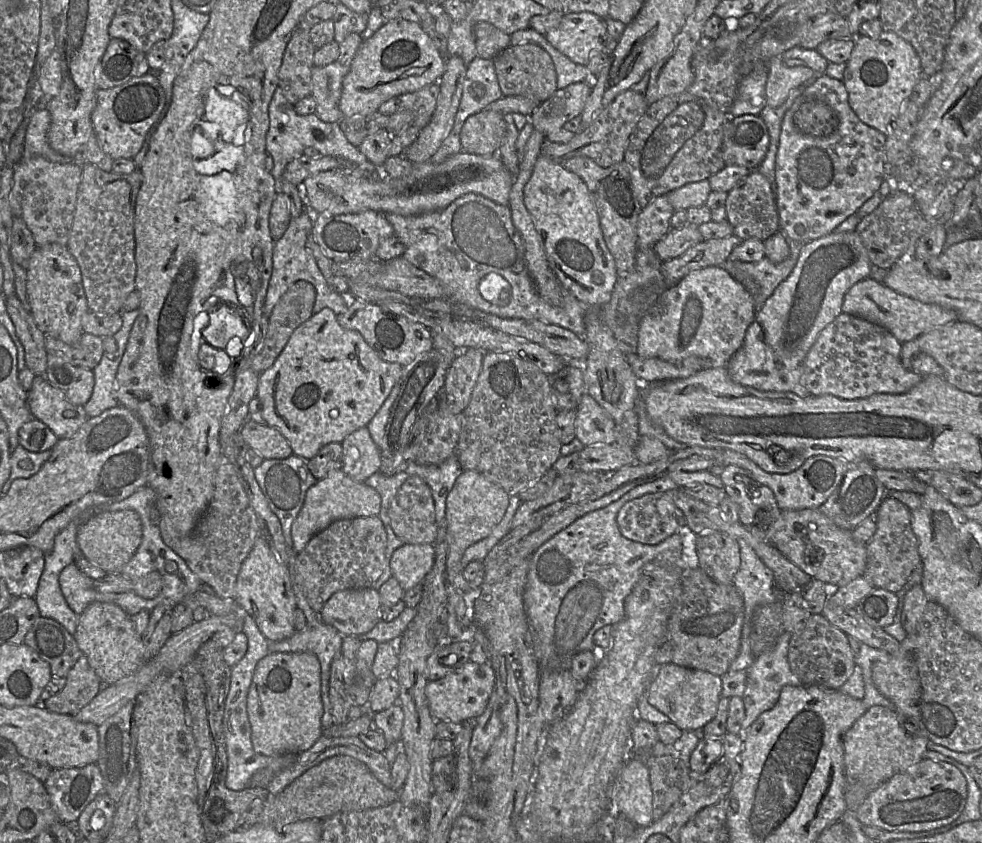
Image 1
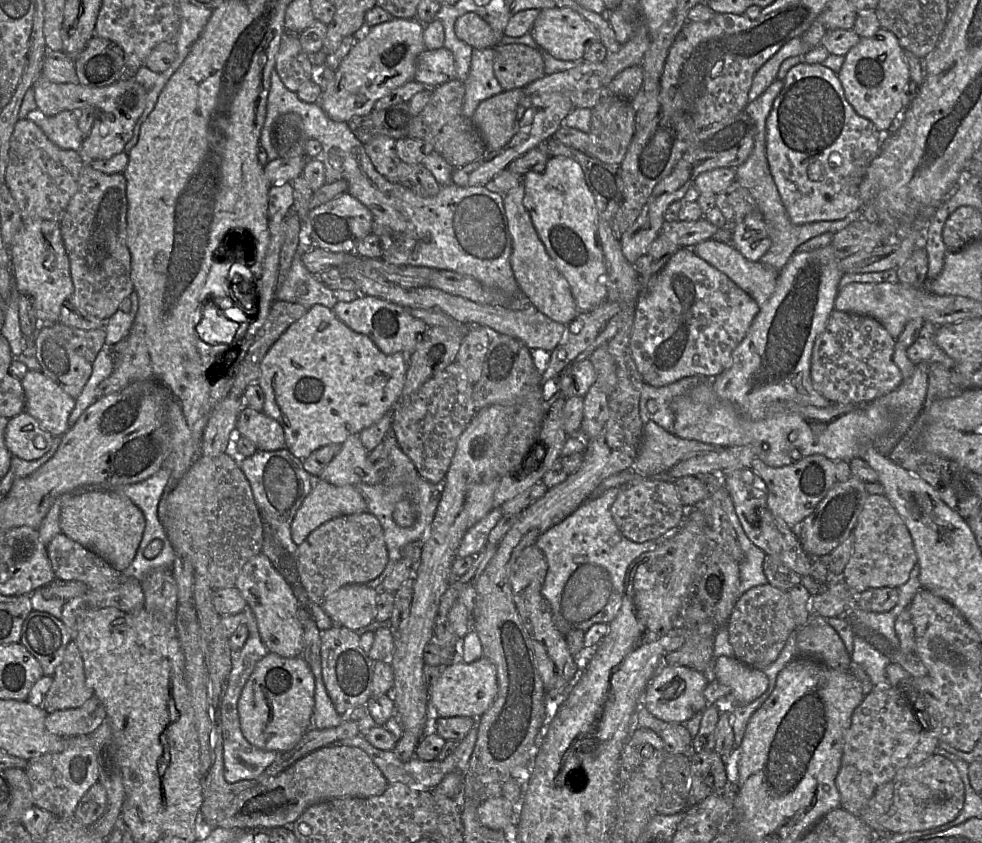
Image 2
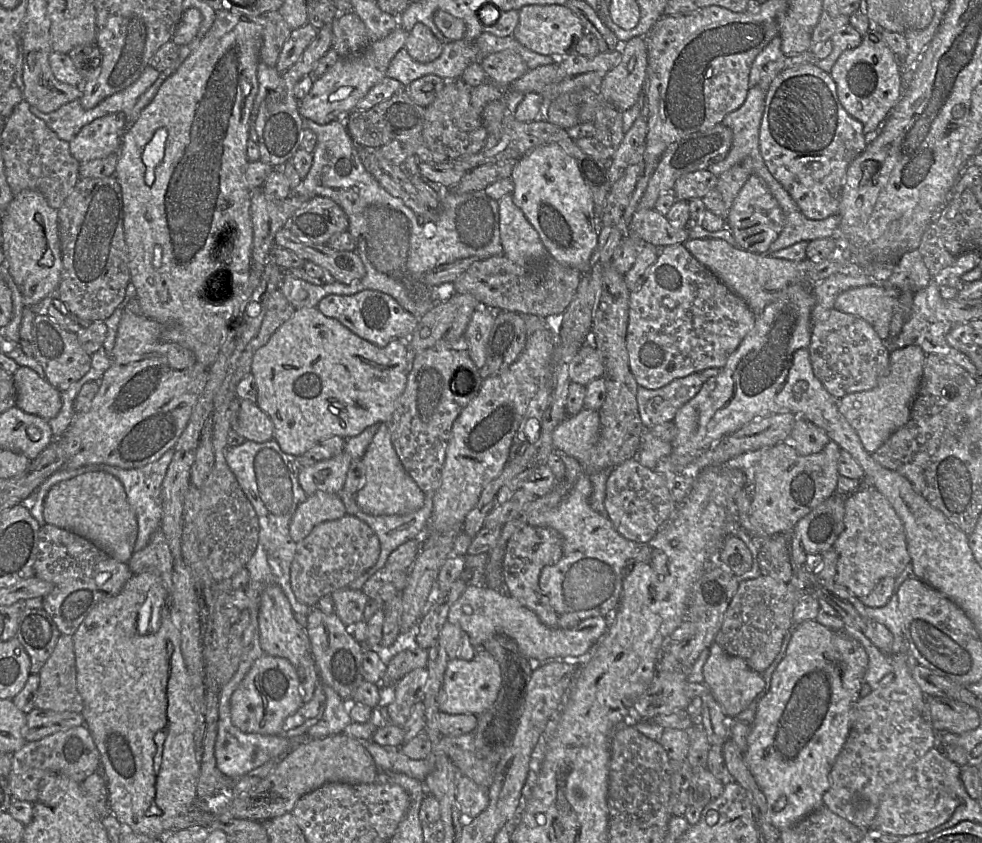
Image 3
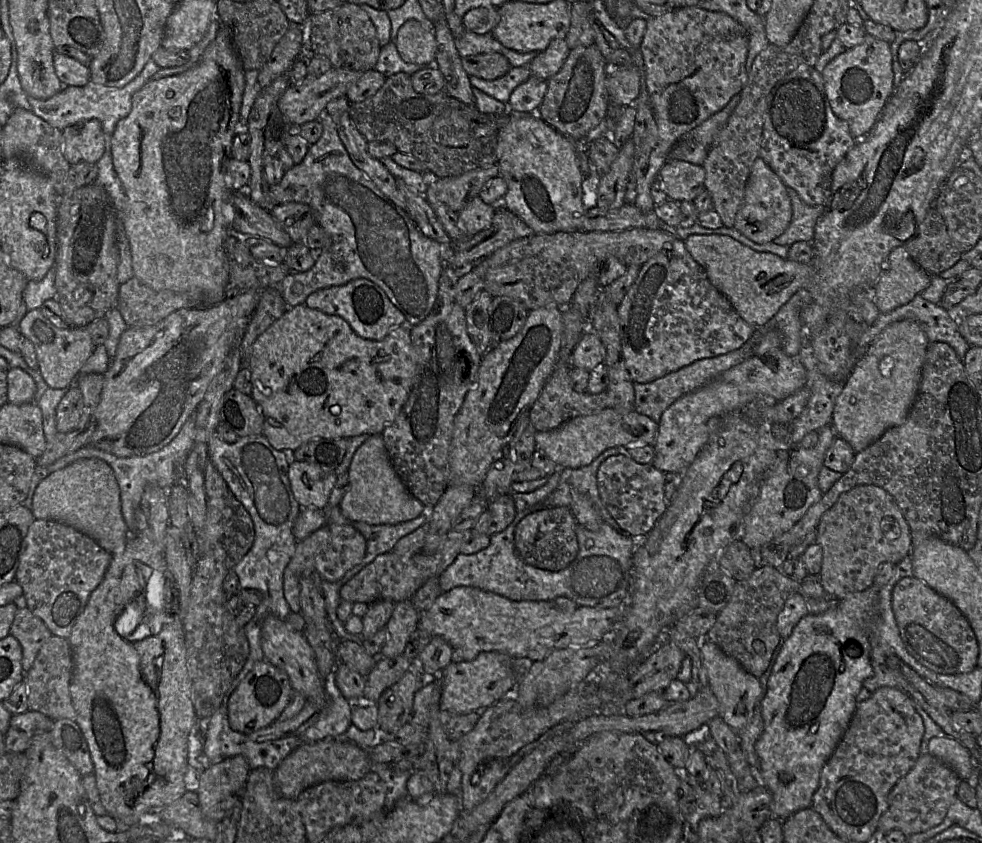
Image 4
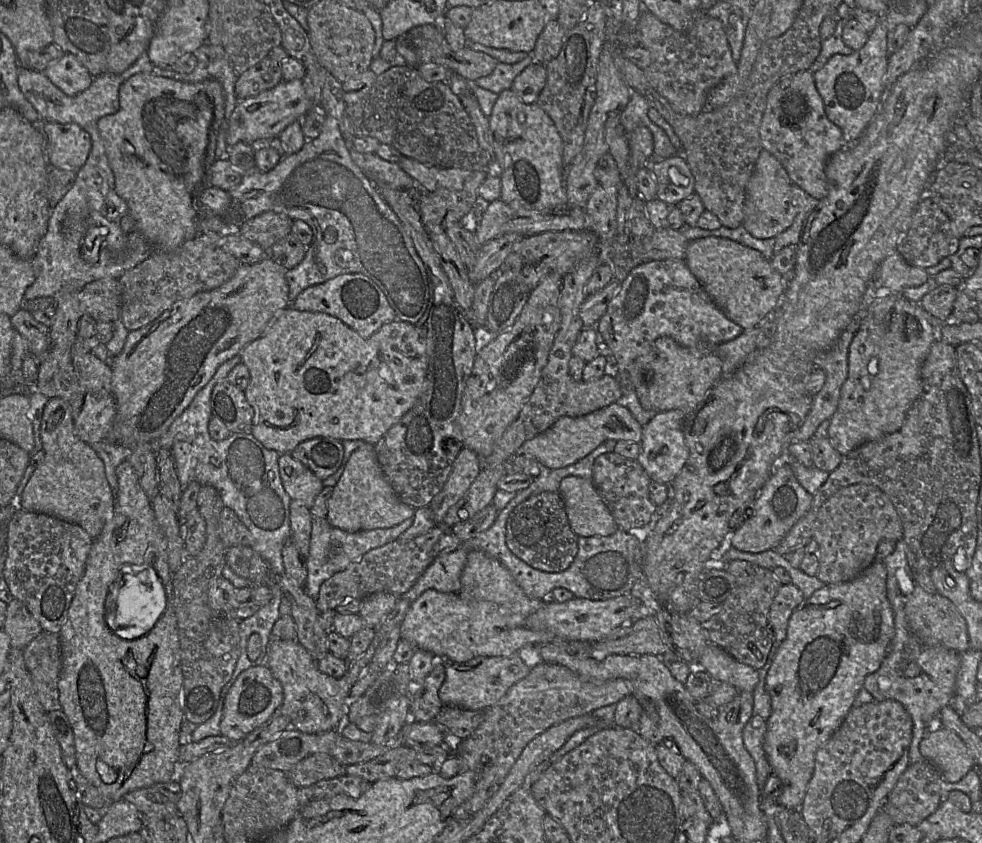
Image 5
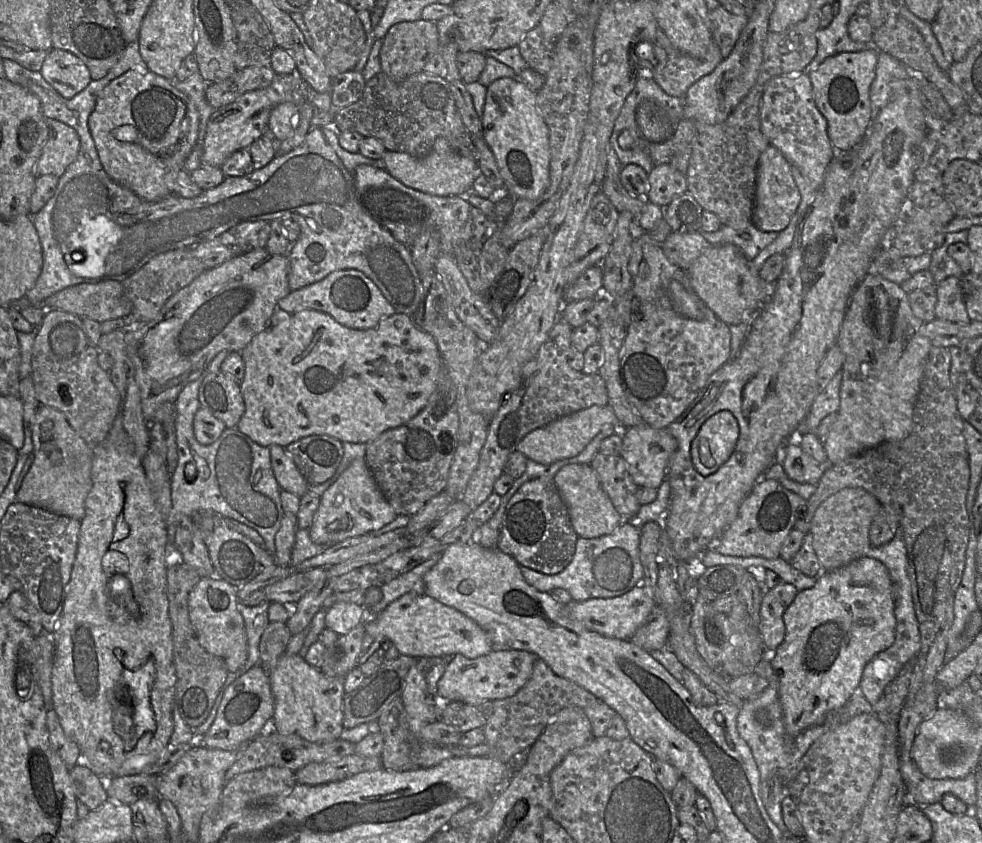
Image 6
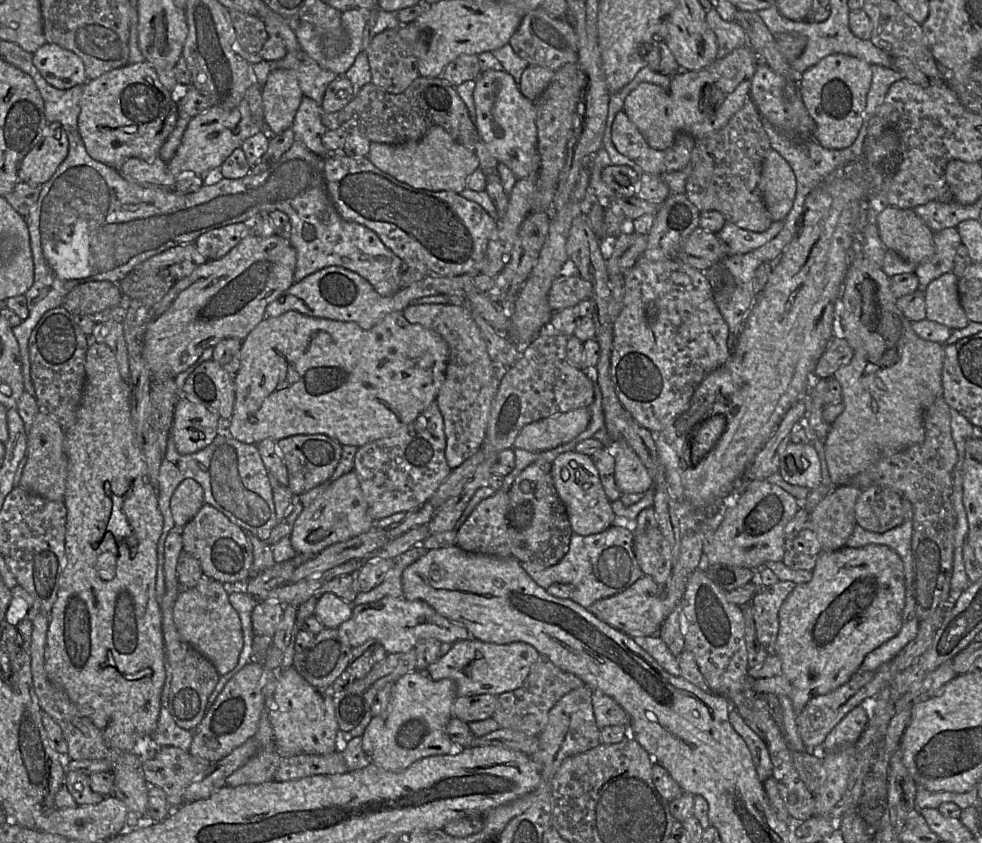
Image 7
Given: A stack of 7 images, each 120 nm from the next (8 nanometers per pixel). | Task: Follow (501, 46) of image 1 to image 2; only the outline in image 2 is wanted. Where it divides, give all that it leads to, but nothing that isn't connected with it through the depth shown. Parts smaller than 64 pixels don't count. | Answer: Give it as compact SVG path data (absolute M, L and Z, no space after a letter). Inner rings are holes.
M466 13L455 21L455 34L473 49L494 48L504 33L496 33L491 26L475 13Z

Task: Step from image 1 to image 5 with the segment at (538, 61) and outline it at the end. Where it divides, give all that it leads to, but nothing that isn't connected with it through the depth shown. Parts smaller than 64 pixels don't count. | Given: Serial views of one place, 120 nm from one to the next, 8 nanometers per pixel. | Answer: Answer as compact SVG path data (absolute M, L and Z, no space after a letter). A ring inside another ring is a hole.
M466 46L456 52L451 50L451 71L468 82L475 82L481 77L490 75L497 64L498 60L492 56Z

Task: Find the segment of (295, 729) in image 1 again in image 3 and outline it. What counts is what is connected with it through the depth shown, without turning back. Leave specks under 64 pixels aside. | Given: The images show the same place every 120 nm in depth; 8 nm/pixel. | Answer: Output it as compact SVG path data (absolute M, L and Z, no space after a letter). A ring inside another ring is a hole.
M264 654L233 692L230 701L233 725L244 733L280 735L285 719L303 705L297 668L289 660Z

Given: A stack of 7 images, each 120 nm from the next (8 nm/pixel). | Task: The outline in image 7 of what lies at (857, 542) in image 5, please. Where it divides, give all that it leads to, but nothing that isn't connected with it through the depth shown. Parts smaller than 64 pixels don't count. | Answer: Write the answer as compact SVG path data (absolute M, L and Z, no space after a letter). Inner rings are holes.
M850 485L835 486L810 514L812 530L822 551L832 552L847 546L857 524L855 504L861 491Z

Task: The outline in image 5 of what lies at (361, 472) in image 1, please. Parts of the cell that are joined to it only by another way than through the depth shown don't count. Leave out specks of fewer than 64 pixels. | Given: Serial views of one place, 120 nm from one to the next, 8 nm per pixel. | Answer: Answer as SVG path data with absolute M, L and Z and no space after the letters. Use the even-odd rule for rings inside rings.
M289 453L280 454L278 464L281 481L287 494L293 500L302 501L310 510L316 496L324 488L323 481Z

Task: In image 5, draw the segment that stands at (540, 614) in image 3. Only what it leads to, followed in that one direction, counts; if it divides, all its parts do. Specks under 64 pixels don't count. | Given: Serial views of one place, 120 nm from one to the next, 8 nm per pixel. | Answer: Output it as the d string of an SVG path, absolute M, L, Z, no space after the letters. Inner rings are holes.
M542 492L518 504L506 521L506 545L534 569L558 573L565 571L578 553L578 536L572 531L559 492Z

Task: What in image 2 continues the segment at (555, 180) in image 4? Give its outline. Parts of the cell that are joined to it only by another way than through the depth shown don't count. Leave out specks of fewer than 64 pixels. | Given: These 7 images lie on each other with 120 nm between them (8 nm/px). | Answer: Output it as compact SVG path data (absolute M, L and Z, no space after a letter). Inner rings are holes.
M552 156L542 172L522 176L523 205L556 268L566 279L580 311L589 311L607 297L606 267L597 233L597 210L580 165L566 156Z

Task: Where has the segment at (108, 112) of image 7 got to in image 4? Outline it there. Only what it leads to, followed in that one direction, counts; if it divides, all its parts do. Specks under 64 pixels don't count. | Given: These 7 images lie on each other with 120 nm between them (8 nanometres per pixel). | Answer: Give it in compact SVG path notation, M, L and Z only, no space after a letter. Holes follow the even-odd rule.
M221 25L215 39L209 44L200 60L189 70L174 76L158 80L149 80L140 90L132 96L132 107L128 116L118 121L111 137L111 153L113 168L117 174L127 198L123 211L123 228L128 238L133 277L154 290L170 290L184 293L202 299L204 304L212 305L225 297L225 289L229 280L229 268L224 250L224 241L230 235L234 218L233 193L227 185L225 176L225 163L230 157L234 136L242 125L240 109L245 90L245 71L235 52L231 30Z

